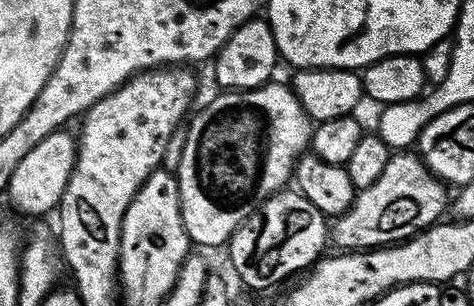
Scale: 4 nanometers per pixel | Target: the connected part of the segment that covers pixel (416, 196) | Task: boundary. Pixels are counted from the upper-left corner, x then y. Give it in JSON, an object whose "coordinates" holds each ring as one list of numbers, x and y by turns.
{"coordinates":[[393,153,375,185,357,191,353,204,331,223,331,243,337,249,376,249,412,239,418,231,434,226,447,211,446,184,432,175,417,153]]}

